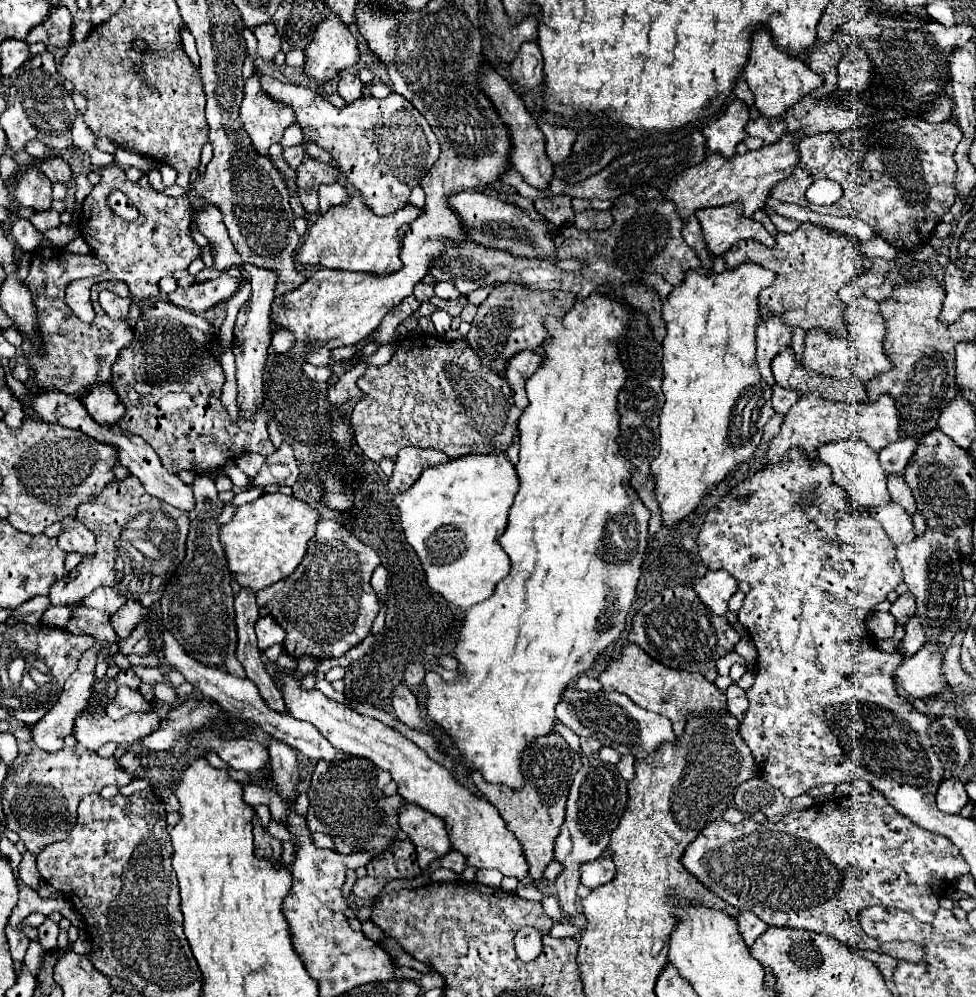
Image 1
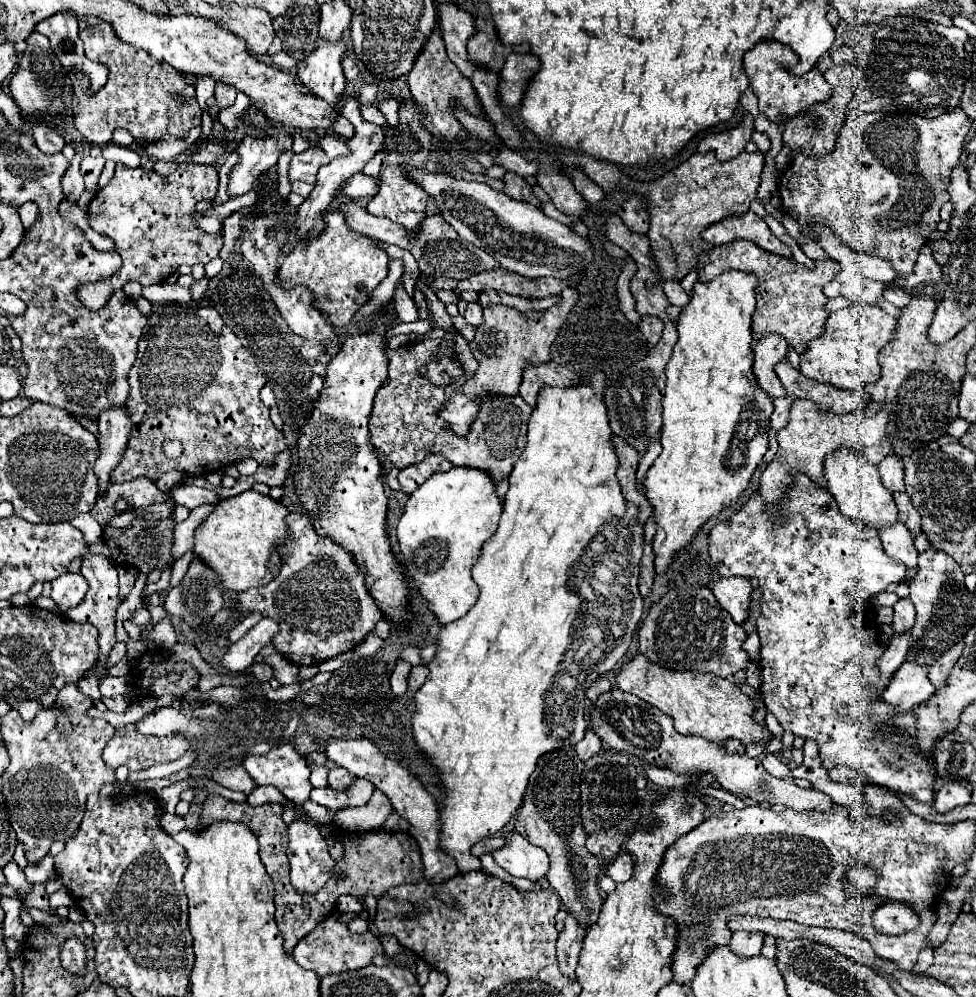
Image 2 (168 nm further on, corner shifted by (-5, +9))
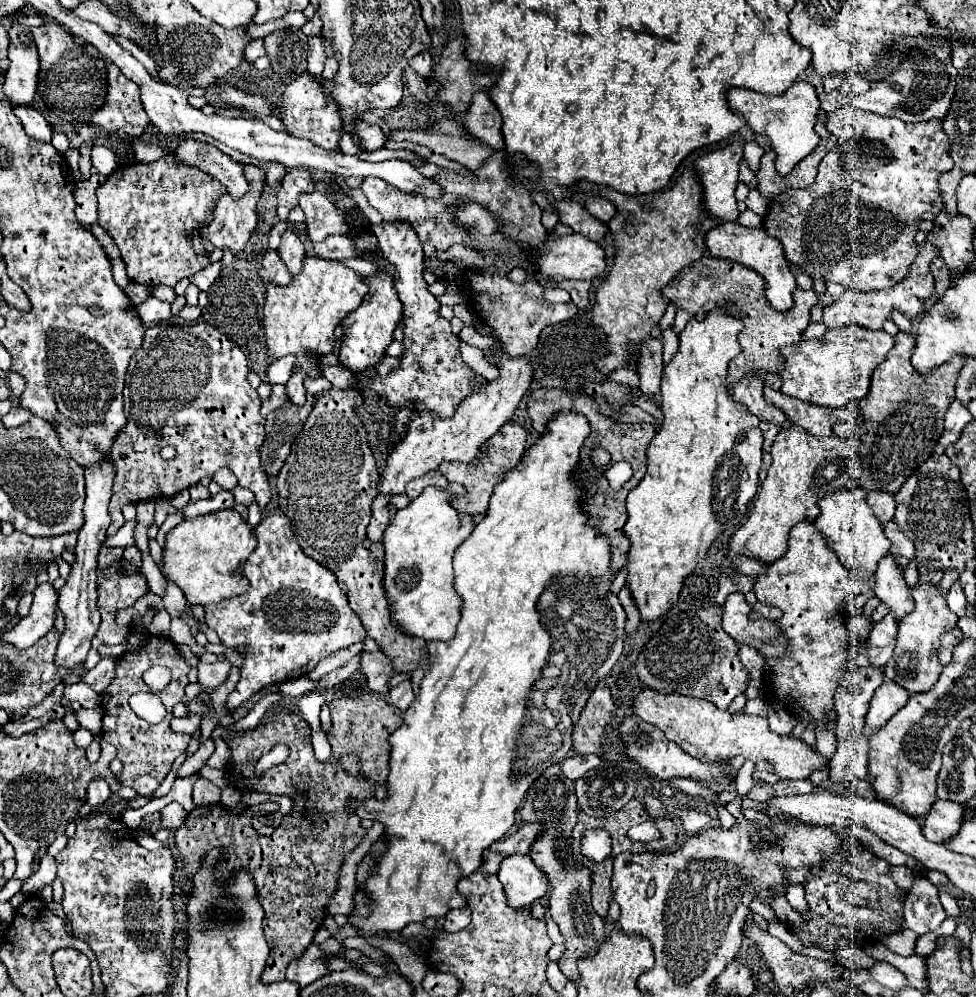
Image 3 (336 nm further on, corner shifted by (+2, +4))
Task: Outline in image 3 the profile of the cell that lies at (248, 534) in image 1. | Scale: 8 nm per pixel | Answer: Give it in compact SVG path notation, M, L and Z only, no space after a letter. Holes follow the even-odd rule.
M234 508L212 512L208 516L198 516L192 520L182 520L166 536L164 576L174 580L182 588L182 592L190 604L212 604L212 602L228 600L232 596L238 596L240 592L246 592L248 580L244 580L244 576L240 576L240 568L244 568L244 562L254 552L254 548L256 548L254 528Z

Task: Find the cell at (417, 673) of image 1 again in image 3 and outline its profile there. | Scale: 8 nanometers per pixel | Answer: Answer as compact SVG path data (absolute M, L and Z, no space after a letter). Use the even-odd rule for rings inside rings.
M410 680L400 682L398 686L390 688L388 698L390 698L390 702L392 702L396 708L406 710L406 708L412 704L412 700L414 700L414 692L412 692L412 686L410 686Z

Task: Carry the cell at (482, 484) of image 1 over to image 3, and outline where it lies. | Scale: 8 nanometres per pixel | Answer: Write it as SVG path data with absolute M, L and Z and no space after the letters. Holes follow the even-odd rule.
M460 484L426 488L410 506L398 510L384 530L384 588L392 602L392 620L404 632L424 640L450 640L462 616L462 600L452 588L452 556L458 544L474 532L474 518L456 512L452 498L464 492Z

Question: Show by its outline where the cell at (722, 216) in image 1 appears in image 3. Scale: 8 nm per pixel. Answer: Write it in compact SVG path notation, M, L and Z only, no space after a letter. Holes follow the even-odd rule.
M722 222L720 226L712 228L704 236L704 242L706 242L712 256L740 262L740 264L756 270L760 276L764 276L764 280L766 280L766 292L764 294L770 300L772 308L784 312L792 306L792 292L796 290L794 274L790 272L788 260L784 260L782 244L776 238L768 236L768 232L764 232L764 228L748 228L748 226L742 226L738 222Z

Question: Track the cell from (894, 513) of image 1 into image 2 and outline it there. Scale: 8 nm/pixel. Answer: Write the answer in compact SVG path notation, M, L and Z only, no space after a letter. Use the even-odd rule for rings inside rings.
M895 523L895 527L886 527L879 531L884 551L891 559L903 563L907 567L905 583L909 583L915 577L917 569L917 551L911 539L911 533L907 533L907 527L903 523Z

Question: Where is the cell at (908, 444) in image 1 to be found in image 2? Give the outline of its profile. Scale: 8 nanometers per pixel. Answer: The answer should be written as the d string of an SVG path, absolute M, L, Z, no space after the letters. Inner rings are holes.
M887 455L879 463L879 473L881 473L883 487L887 491L891 491L891 493L905 491L905 483L903 483L903 459L895 459L893 455Z

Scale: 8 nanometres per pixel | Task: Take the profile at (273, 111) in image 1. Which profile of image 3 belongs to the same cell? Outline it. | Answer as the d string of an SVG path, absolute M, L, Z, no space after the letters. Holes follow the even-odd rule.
M244 164L244 178L248 178L248 184L250 184L250 190L244 194L244 200L232 200L232 196L228 196L228 192L224 192L224 196L220 196L220 202L216 202L216 208L212 208L212 220L200 228L200 234L204 238L208 238L216 248L224 250L232 250L234 256L244 252L244 246L252 234L252 230L256 228L256 202L262 194L262 188L264 188L264 178L266 178L266 172L254 164Z

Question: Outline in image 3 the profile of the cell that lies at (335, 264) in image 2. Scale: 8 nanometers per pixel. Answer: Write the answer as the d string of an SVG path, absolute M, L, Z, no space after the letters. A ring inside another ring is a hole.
M306 256L304 266L296 278L288 286L280 286L270 282L266 288L266 304L264 304L264 326L266 326L266 342L268 354L272 358L280 358L286 354L296 356L296 366L300 368L292 378L286 382L288 398L294 404L306 402L306 390L302 386L304 376L320 376L318 366L306 352L322 356L332 352L334 348L334 328L342 322L342 318L360 306L364 300L364 278L358 276L352 268L344 266L342 262L324 260L318 256Z

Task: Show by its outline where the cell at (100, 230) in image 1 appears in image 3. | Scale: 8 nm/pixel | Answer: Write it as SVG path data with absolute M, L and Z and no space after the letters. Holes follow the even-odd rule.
M172 156L160 158L152 164L134 162L114 170L114 174L108 176L108 180L104 182L104 188L96 190L98 224L110 234L114 244L120 248L122 260L126 262L128 278L132 282L146 284L152 288L158 284L174 286L180 278L190 278L210 264L208 256L194 252L194 248L188 242L188 236L194 228L202 226L202 222L212 220L212 208L224 192L226 188L214 176L204 174L198 168L176 164Z

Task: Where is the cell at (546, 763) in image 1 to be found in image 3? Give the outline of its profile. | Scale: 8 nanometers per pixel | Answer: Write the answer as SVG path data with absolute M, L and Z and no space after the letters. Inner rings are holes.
M552 764L550 768L546 768L542 776L534 782L534 786L526 792L522 808L520 808L520 820L522 820L522 826L540 824L544 828L530 848L530 858L546 874L550 882L548 910L554 922L560 926L562 936L566 938L564 942L566 952L558 960L558 966L570 980L576 980L578 978L576 960L596 952L596 948L606 940L606 928L602 918L592 910L592 904L590 904L590 886L592 886L590 868L586 868L572 854L572 830L578 822L578 808L576 808L574 782L564 780L560 772L560 764Z

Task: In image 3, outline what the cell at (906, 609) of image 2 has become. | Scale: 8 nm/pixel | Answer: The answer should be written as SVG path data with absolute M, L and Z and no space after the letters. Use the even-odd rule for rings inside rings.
M886 614L880 622L874 624L868 638L868 658L872 666L876 668L886 666L896 646L896 632L898 632L898 624L892 614Z

